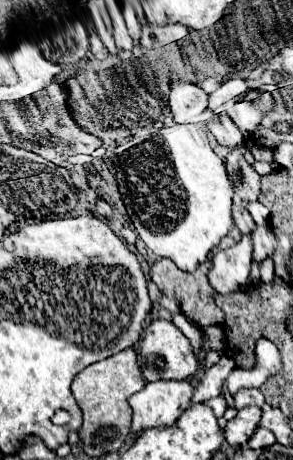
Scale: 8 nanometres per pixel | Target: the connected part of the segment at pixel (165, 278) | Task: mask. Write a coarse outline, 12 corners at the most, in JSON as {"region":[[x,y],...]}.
{"region":[[167,258],[149,276],[197,326],[223,324],[207,282],[209,262],[195,272]]}

